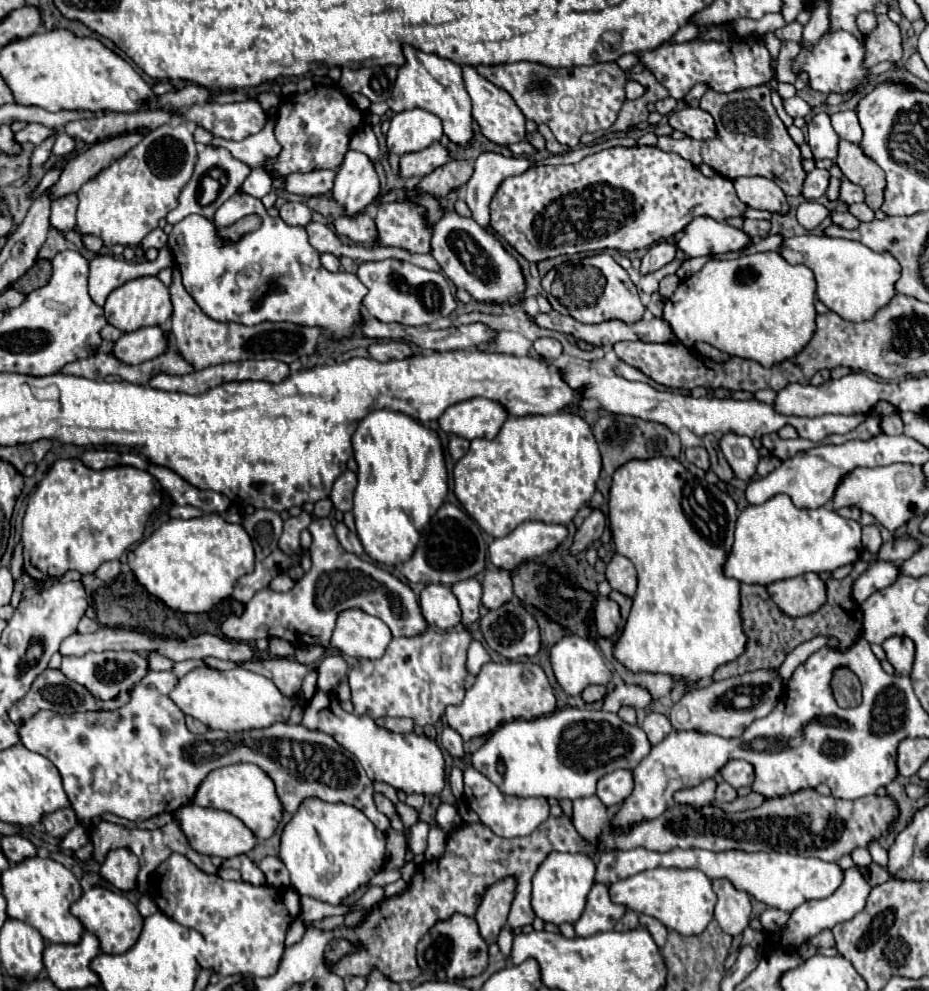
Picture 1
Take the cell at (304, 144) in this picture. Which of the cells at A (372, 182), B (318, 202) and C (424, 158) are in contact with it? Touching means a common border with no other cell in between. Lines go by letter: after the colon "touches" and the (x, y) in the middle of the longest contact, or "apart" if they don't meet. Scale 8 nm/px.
A: touches (342, 158)
B: apart
C: apart

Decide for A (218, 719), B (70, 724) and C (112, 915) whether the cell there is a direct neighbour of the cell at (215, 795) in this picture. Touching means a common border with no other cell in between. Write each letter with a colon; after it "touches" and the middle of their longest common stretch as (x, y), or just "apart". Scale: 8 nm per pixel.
A: apart
B: touches (243, 762)
C: apart

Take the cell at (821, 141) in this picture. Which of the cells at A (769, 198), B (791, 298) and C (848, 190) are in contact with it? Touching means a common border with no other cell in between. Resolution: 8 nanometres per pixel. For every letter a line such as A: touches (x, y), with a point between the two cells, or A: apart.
A: apart
B: apart
C: apart

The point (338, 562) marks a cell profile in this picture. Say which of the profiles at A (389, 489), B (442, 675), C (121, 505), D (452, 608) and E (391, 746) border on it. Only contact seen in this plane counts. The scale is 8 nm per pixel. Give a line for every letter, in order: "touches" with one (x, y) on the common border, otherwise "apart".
A: touches (376, 563)
B: touches (411, 636)
C: apart
D: touches (422, 613)
E: apart

